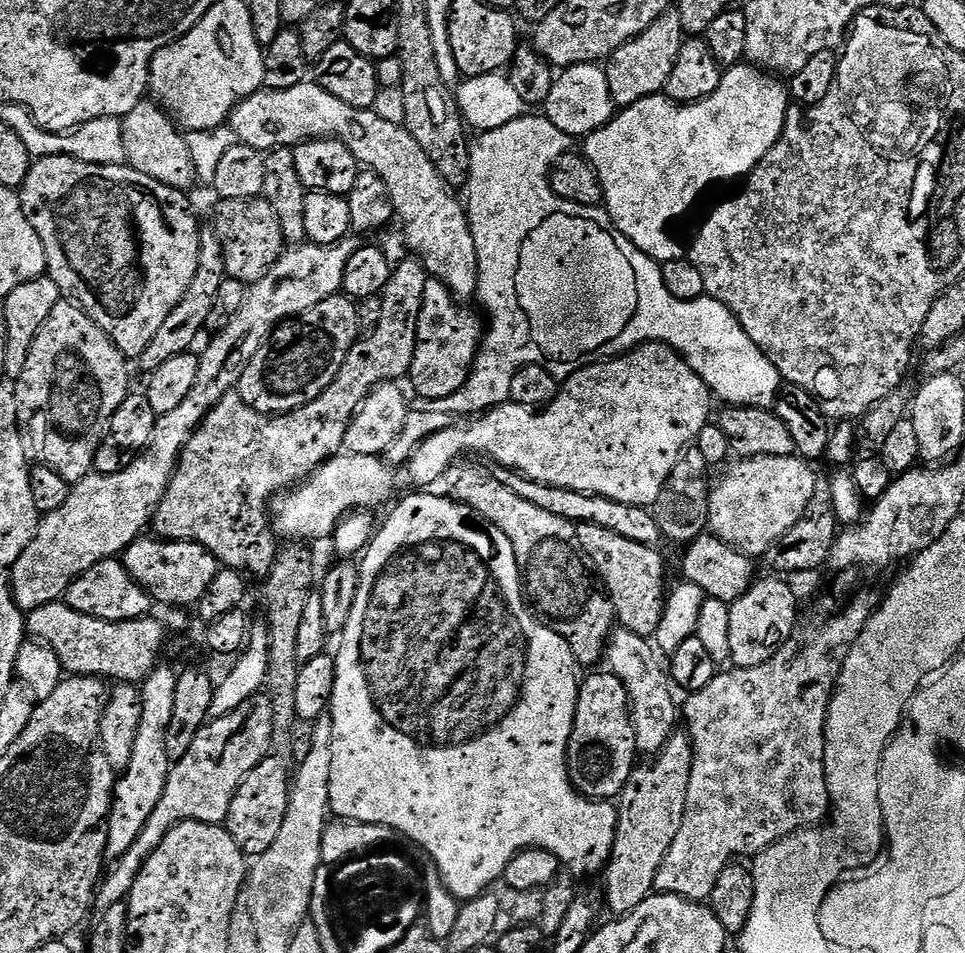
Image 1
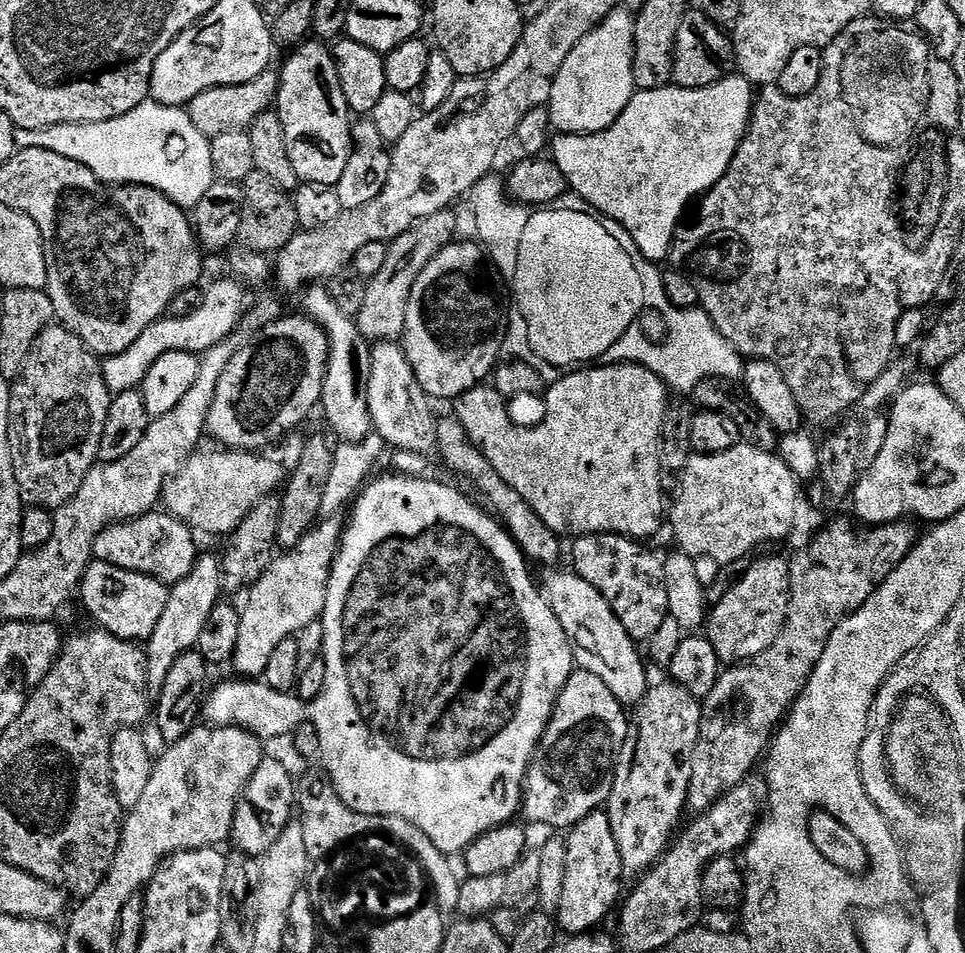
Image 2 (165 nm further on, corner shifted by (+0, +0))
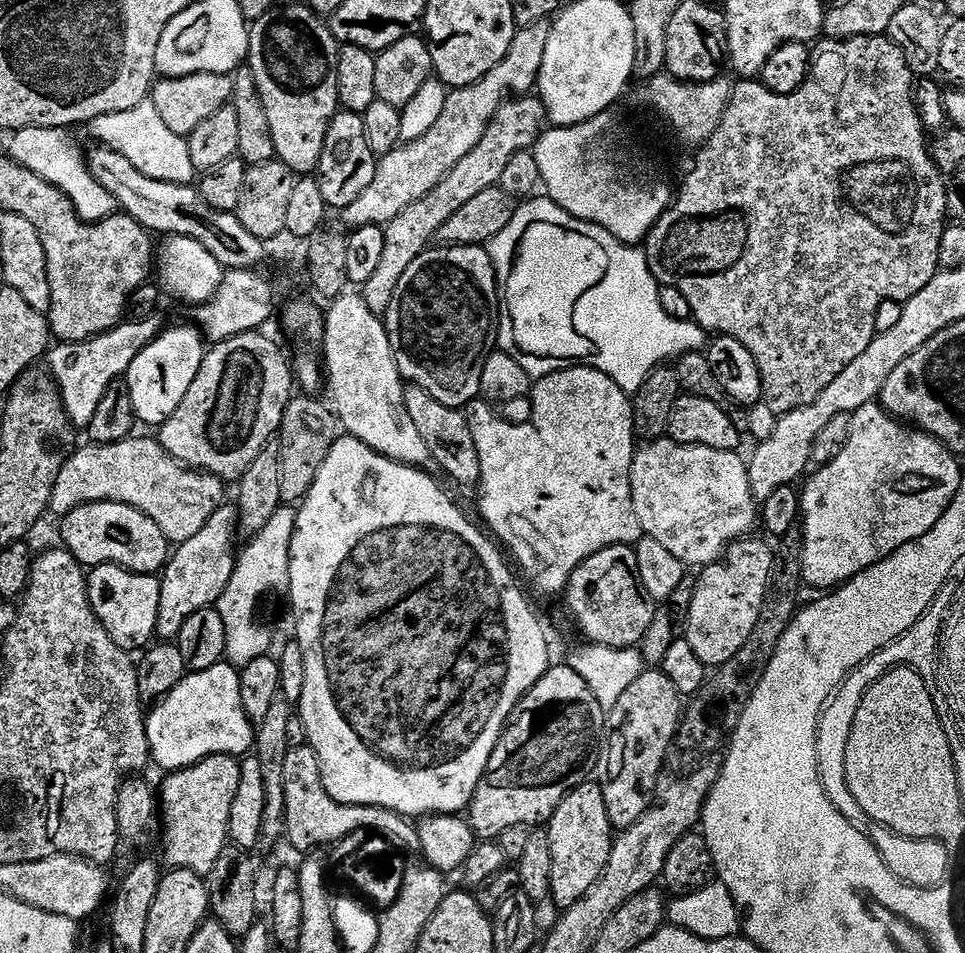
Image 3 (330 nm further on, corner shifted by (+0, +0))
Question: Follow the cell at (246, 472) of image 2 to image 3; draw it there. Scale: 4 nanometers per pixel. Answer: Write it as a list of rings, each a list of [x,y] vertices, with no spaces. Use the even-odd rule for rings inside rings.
[[[139,434],[113,444],[91,442],[77,447],[72,457],[62,466],[52,491],[51,515],[63,518],[83,504],[98,504],[102,500],[128,504],[149,516],[168,536],[173,545],[180,545],[206,522],[214,510],[226,502],[225,481],[203,470],[193,470],[175,460],[159,439],[147,440]]]

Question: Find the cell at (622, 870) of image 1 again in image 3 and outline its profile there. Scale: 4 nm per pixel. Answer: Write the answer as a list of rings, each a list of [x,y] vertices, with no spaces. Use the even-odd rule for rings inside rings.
[[[645,670],[634,686],[622,694],[614,716],[620,732],[613,734],[613,744],[606,748],[608,781],[603,781],[602,787],[612,827],[623,830],[641,820],[657,799],[656,779],[664,768],[668,751],[673,751],[680,730],[682,697],[665,672]]]

